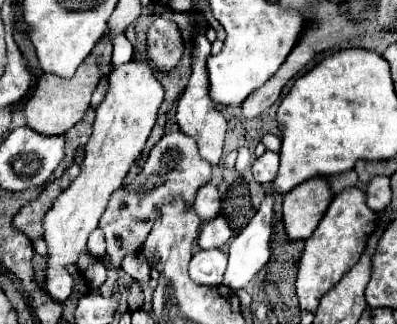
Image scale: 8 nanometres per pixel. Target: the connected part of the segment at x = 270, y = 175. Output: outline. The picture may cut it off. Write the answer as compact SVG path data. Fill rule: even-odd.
M266 151L262 157L258 157L254 163L252 163L252 175L254 175L254 181L260 183L260 185L266 185L266 183L272 183L272 179L276 177L278 173L278 155L272 153L272 151Z

